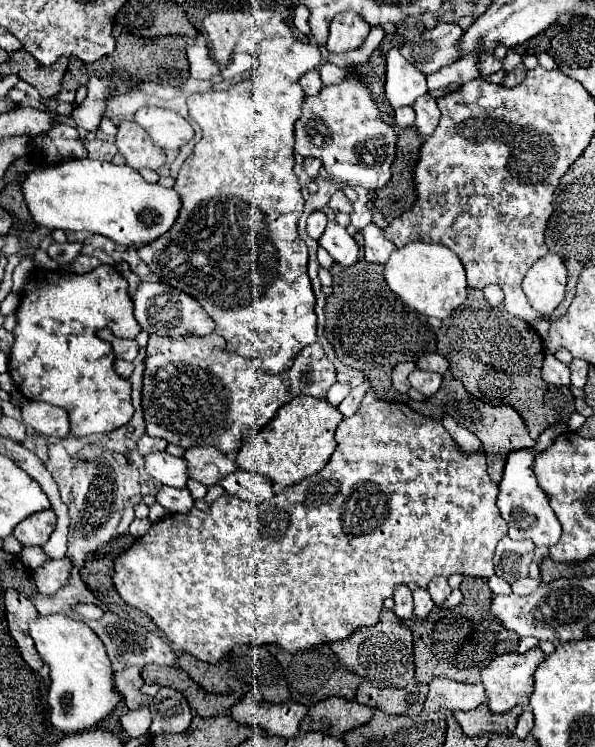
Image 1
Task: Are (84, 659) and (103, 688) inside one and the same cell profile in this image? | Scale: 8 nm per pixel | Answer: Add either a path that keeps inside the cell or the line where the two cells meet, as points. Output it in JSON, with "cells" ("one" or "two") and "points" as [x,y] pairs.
{"cells":"one","points":[[94,674]]}

